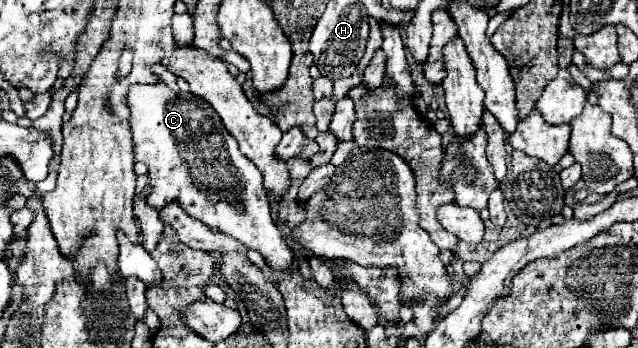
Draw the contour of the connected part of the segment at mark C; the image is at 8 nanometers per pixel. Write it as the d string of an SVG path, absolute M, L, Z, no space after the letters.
M162 81L154 85L132 85L126 95L126 105L130 109L128 123L134 141L134 157L136 161L148 165L148 179L152 185L148 203L154 209L162 209L170 201L178 201L178 205L190 217L202 221L206 227L218 229L234 237L242 245L262 253L268 259L272 271L290 271L294 255L286 245L284 237L280 235L276 223L272 221L268 195L262 185L262 173L256 169L256 165L250 159L246 159L240 153L238 141L230 137L218 113L214 113L214 109L210 109L206 101L194 97L194 93L184 93L184 91L176 93Z

